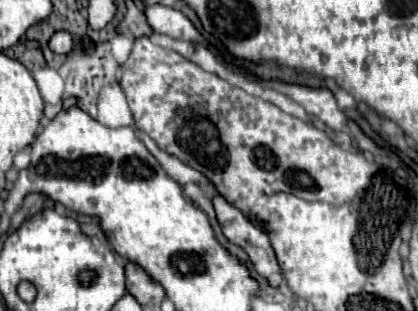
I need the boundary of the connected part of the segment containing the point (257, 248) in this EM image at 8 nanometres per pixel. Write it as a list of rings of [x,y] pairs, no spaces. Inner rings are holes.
[[[220,194],[212,198],[212,206],[216,210],[216,218],[220,222],[224,236],[248,254],[254,270],[264,280],[268,280],[270,286],[278,286],[284,278],[274,256],[274,250],[270,246],[268,234],[260,226],[252,224],[238,208],[228,204]]]

